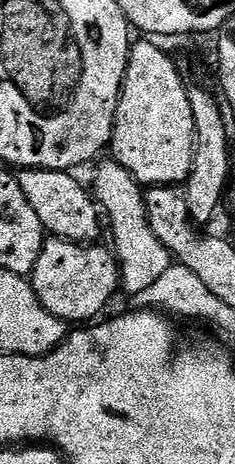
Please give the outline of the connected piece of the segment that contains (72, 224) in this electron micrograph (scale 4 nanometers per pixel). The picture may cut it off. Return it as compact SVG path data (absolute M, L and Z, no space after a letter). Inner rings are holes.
M42 167L21 169L16 172L19 189L23 189L31 209L35 209L35 214L39 216L39 221L50 236L72 243L93 245L100 240L97 238L101 235L103 219L94 196L87 190L86 184L84 187L75 176L76 174L67 171L52 171Z

